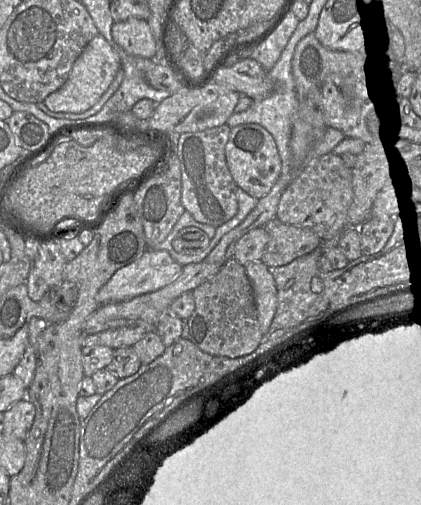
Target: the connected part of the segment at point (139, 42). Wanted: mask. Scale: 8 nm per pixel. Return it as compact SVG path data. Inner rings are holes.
M131 17L114 22L111 32L114 41L127 53L147 59L155 56L157 45L147 20Z

